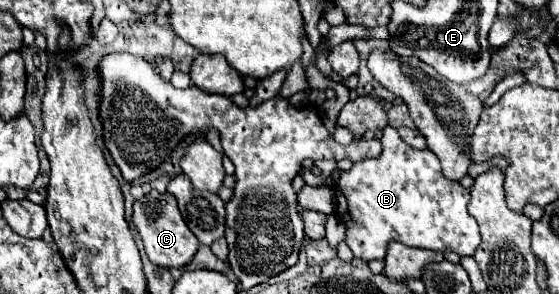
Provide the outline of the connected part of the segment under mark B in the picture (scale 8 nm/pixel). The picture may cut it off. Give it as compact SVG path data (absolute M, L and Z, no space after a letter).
M397 129L385 131L381 137L383 151L375 159L367 159L365 163L353 163L349 171L343 171L335 191L337 191L337 211L345 207L351 219L343 219L347 225L345 243L351 247L353 255L363 261L383 259L389 241L401 241L411 247L423 247L433 251L455 251L457 255L473 255L481 243L477 221L467 211L467 189L459 185L459 181L449 181L441 173L439 159L429 149L415 149L401 141Z

